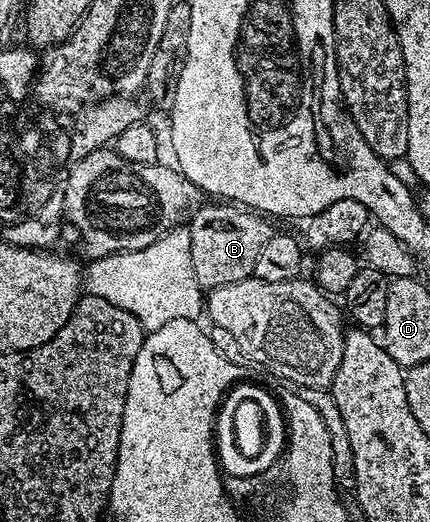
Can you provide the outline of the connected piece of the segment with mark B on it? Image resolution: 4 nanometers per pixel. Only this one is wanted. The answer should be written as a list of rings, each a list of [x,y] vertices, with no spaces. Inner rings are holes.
[[[208,201],[196,210],[187,224],[190,233],[190,261],[194,261],[194,277],[205,292],[213,291],[222,285],[253,278],[252,270],[258,261],[258,252],[262,249],[262,245],[266,245],[266,241],[270,241],[274,233],[274,227],[267,222],[271,223],[261,214],[228,201]]]

